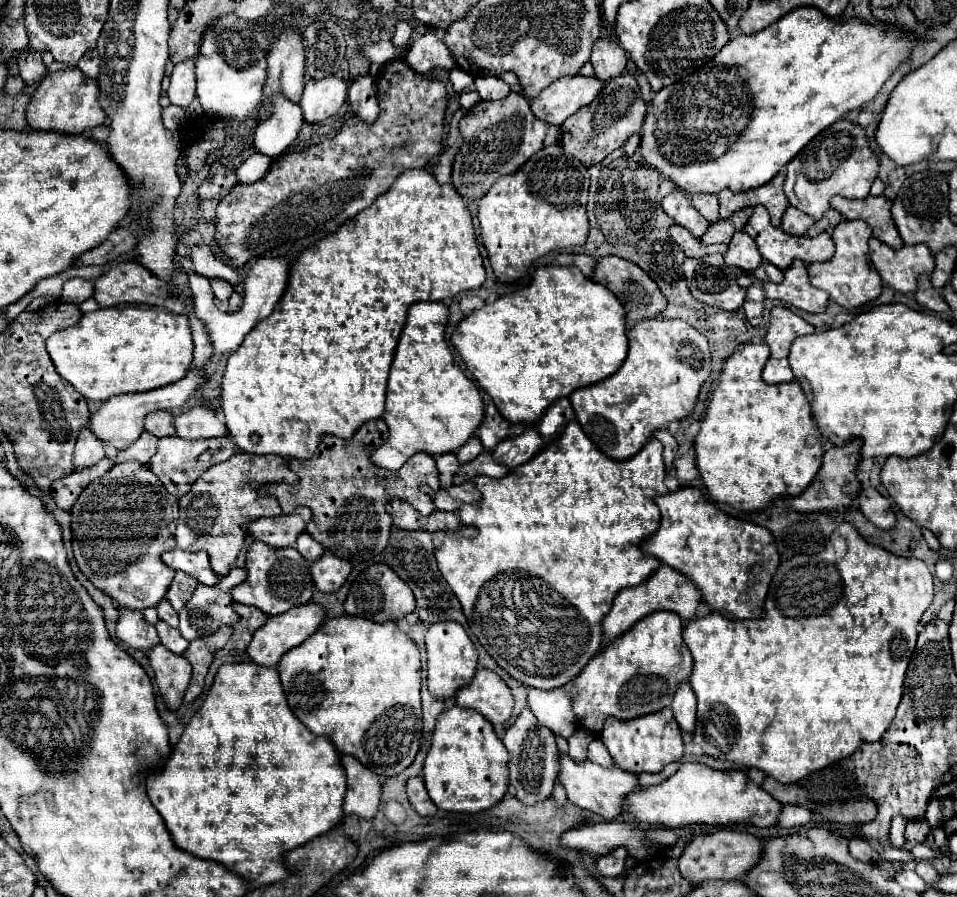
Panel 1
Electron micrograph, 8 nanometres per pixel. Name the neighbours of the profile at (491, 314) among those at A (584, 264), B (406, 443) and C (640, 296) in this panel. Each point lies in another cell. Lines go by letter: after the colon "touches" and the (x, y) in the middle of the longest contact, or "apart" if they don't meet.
A: touches (581, 272)
B: touches (475, 381)
C: touches (614, 296)

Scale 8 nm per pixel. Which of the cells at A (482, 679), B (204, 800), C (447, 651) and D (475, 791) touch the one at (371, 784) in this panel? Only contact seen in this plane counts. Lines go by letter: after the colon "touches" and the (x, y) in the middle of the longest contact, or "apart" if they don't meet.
A: apart
B: touches (345, 783)
C: apart
D: apart

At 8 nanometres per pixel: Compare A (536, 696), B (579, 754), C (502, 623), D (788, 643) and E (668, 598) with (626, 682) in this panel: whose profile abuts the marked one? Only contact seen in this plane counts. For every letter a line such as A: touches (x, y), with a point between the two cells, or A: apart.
A: touches (572, 705)
B: touches (588, 730)
C: touches (585, 664)
D: touches (690, 653)
E: touches (643, 618)

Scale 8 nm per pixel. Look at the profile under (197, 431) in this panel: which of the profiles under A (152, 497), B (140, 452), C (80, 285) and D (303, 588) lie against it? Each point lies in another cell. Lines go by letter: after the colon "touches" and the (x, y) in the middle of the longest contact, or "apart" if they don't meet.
A: apart
B: apart
C: apart
D: apart

